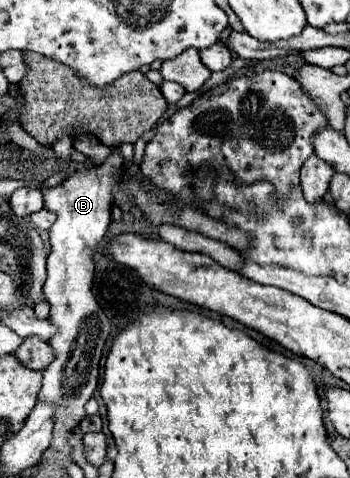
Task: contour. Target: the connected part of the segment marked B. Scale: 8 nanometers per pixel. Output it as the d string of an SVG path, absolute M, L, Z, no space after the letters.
M113 148L111 158L103 166L87 166L85 170L81 168L63 184L43 190L45 208L57 214L57 222L49 230L51 254L47 258L47 280L43 292L51 304L49 320L59 326L59 332L49 340L57 356L43 370L39 400L57 404L51 446L65 454L67 460L71 460L71 446L67 438L71 430L83 420L83 406L97 388L99 362L111 332L111 324L93 294L93 252L109 228L107 214L111 214L109 208L113 202L113 188L119 184L121 170L123 158Z

